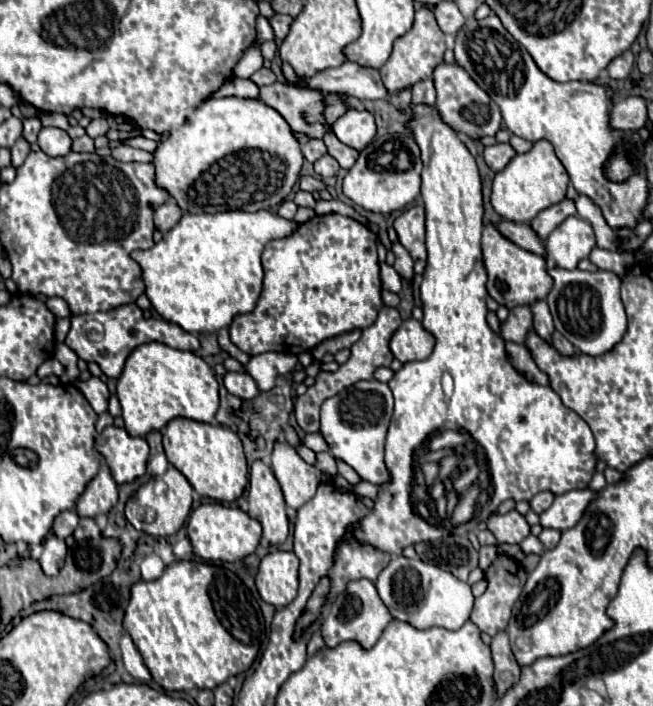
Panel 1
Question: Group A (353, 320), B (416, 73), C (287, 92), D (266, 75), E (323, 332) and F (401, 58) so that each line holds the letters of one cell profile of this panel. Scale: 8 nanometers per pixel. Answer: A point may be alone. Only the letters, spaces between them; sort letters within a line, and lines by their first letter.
A E
B F
C
D

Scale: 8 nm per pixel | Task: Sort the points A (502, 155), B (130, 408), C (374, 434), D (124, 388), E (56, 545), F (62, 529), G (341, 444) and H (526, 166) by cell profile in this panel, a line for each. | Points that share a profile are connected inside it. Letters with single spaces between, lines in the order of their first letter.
A
B D
C G
E
F
H

